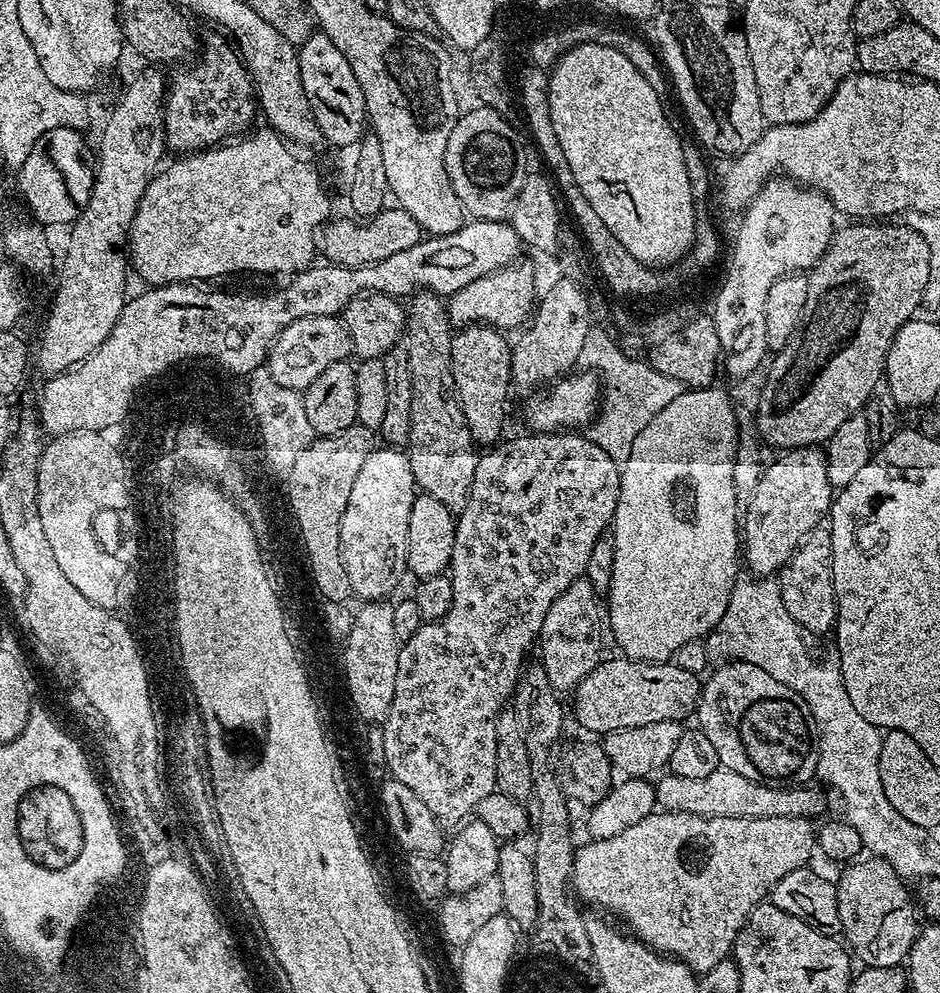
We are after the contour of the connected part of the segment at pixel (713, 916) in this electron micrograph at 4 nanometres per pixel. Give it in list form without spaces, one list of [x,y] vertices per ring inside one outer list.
[[[655,810],[642,818],[637,825],[632,825],[616,837],[609,840],[593,839],[590,844],[584,844],[575,849],[572,858],[570,873],[570,888],[577,901],[585,900],[596,908],[605,908],[616,916],[621,916],[628,923],[627,931],[636,939],[647,944],[654,952],[661,953],[669,958],[675,958],[685,964],[693,974],[703,974],[710,970],[710,966],[718,966],[718,962],[729,959],[733,951],[736,938],[744,928],[748,915],[758,905],[765,903],[772,887],[779,880],[786,878],[794,870],[805,867],[809,863],[812,852],[817,847],[817,833],[814,831],[813,821],[799,816],[763,816],[750,818],[749,816],[698,816],[694,812],[675,810],[676,812],[661,812]]]

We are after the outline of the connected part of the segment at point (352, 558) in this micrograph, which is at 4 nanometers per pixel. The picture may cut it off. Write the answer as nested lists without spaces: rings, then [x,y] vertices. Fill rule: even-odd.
[[[396,446],[383,447],[373,447],[368,453],[358,478],[354,478],[346,514],[342,514],[342,566],[346,566],[353,593],[364,602],[388,598],[406,576],[410,510],[418,495],[407,451]]]

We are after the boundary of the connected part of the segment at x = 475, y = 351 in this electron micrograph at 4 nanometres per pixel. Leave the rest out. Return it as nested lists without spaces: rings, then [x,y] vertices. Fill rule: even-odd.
[[[475,324],[461,327],[452,337],[452,373],[456,397],[466,418],[466,426],[477,445],[494,443],[504,428],[504,403],[508,400],[512,374],[512,353],[509,341],[504,341],[504,336],[505,333],[495,327]]]

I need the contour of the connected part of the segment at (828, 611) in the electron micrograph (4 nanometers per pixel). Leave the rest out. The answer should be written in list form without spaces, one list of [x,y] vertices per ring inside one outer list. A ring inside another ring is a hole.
[[[817,526],[800,543],[778,573],[778,583],[782,590],[782,602],[790,610],[790,618],[805,633],[831,633],[836,626],[836,595],[834,594],[834,542],[827,527]]]

